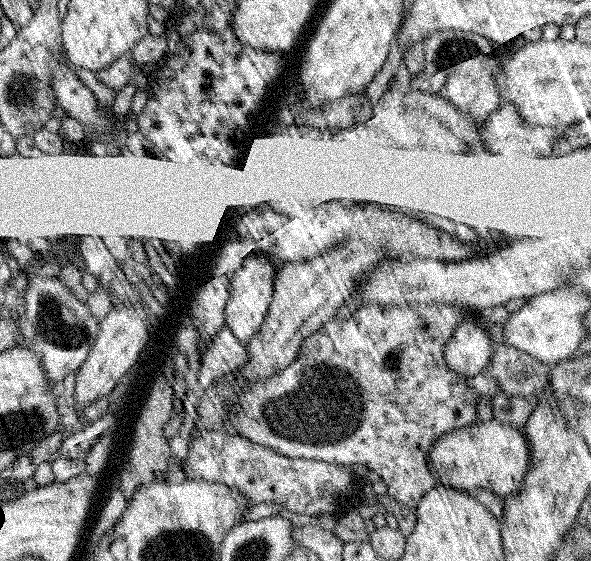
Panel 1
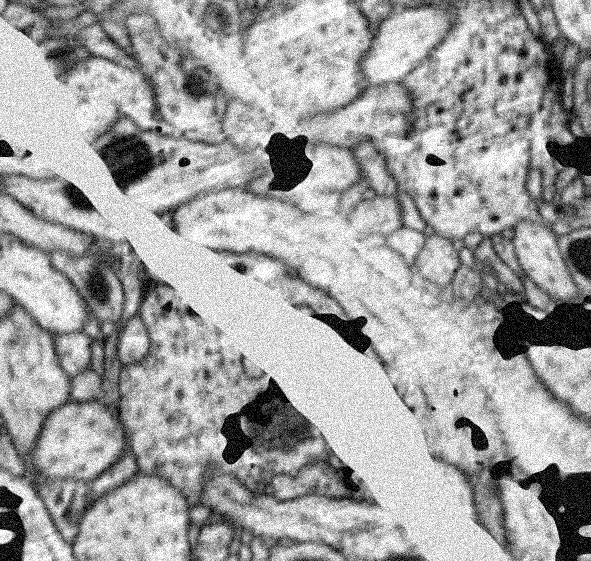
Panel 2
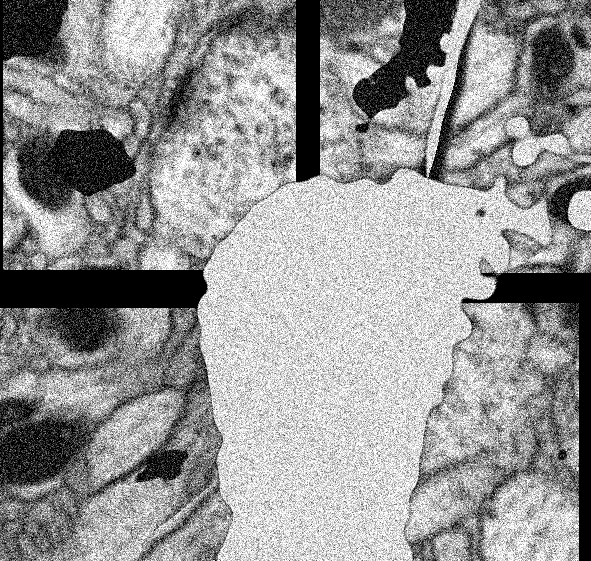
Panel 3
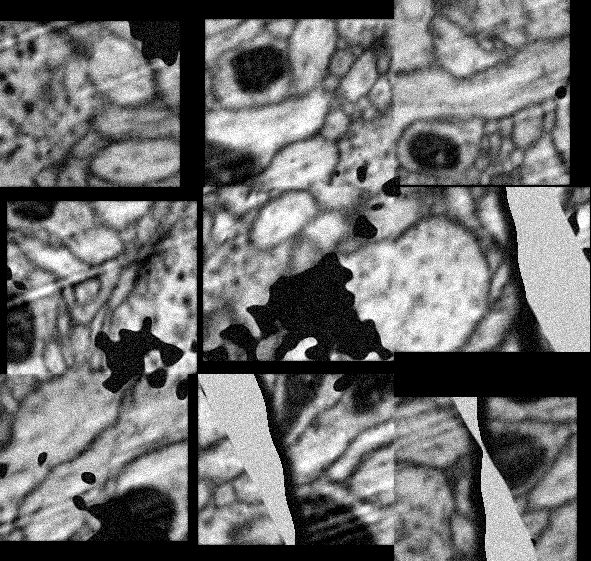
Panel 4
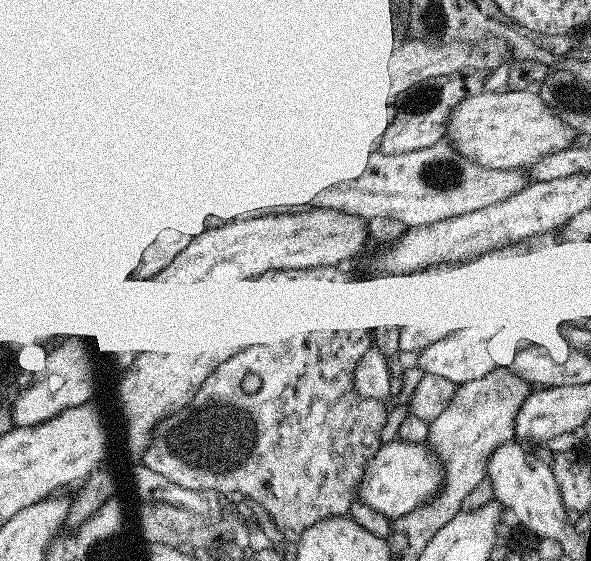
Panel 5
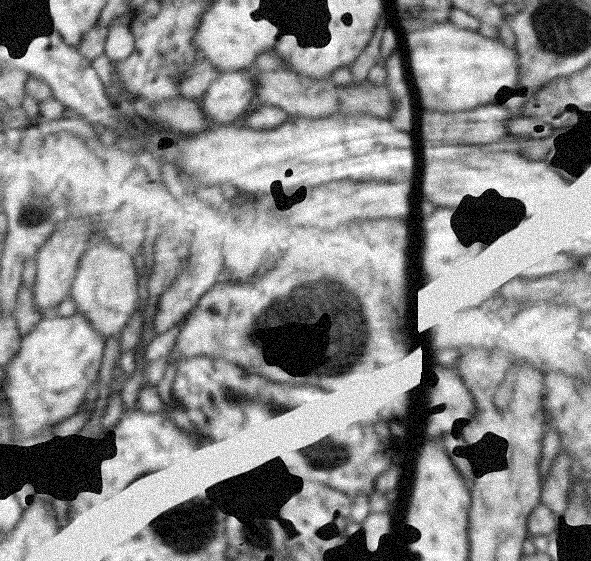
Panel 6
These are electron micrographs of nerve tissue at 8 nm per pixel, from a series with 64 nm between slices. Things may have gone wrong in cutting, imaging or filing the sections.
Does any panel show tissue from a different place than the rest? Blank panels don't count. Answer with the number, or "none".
none

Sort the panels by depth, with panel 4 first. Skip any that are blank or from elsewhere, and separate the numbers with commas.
4, 3, 2, 5, 1, 6

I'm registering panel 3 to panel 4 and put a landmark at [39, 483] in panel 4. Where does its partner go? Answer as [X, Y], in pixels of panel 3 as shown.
[147, 556]

